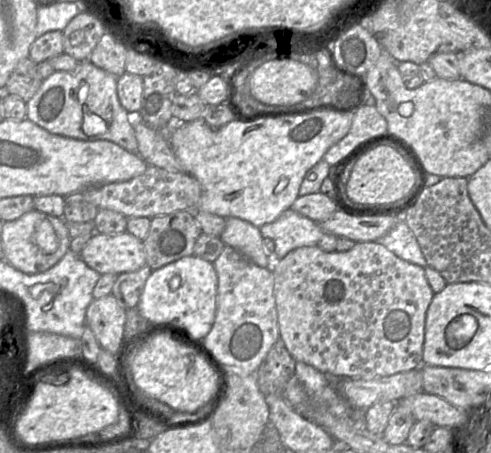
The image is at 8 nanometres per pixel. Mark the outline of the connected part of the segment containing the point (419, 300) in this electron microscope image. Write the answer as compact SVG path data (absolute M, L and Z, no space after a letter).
M370 241L357 242L352 249L344 252L325 252L318 246L296 248L279 261L273 261L273 276L279 337L296 361L313 366L329 378L370 380L411 369L420 369L423 364L426 312L434 296L423 267L399 258L378 241Z

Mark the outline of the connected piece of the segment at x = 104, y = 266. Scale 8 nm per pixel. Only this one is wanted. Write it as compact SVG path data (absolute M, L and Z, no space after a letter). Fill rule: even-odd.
M127 231L119 234L95 232L80 256L101 275L133 272L147 265L143 241Z

